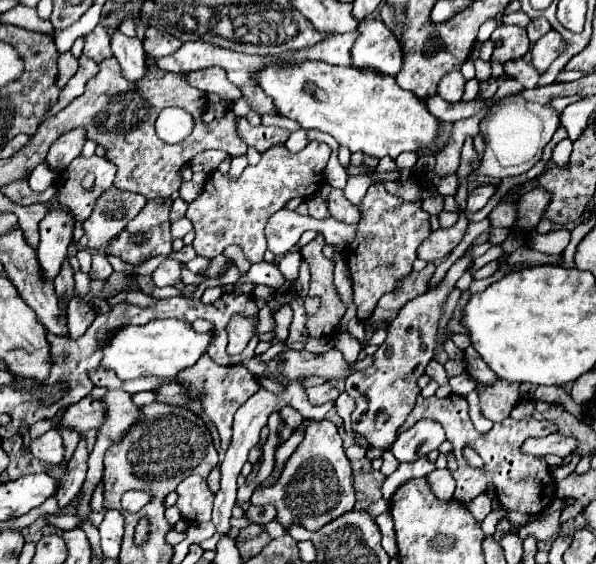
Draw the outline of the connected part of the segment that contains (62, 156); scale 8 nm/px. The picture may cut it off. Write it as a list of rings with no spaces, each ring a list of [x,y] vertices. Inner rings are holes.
[[[77,127],[73,131],[67,131],[49,149],[47,165],[63,171],[75,157],[81,155],[81,149],[83,149],[85,141],[87,141],[87,131],[83,127]]]

